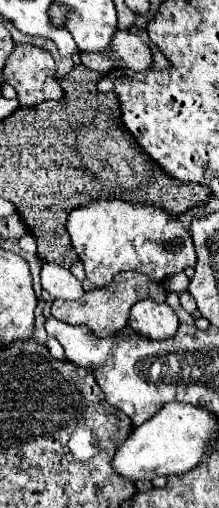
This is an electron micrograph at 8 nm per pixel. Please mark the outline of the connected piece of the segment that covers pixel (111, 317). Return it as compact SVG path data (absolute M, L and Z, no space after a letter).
M121 272L113 278L109 286L93 288L81 296L81 300L55 300L51 306L53 318L67 322L67 324L85 324L89 326L97 336L113 336L113 332L119 332L129 318L131 306L141 298L153 298L157 302L165 302L167 292L161 282L149 280L149 276L141 272Z

